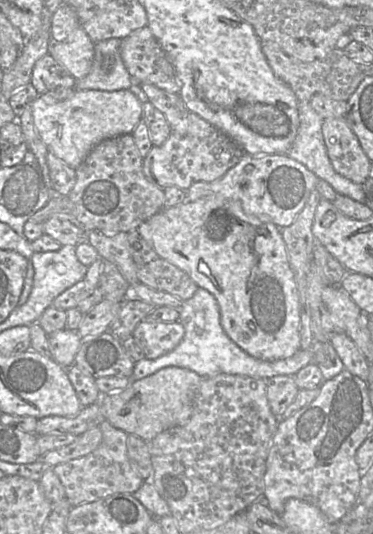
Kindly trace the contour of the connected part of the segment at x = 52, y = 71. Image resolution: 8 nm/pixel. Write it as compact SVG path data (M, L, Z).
M51 54L39 59L33 69L30 85L39 96L62 101L70 98L77 89L76 78Z

